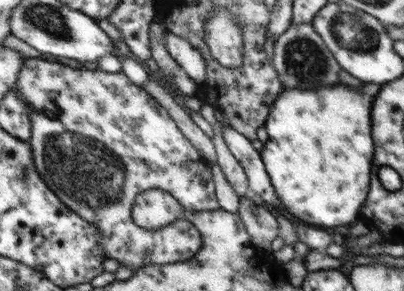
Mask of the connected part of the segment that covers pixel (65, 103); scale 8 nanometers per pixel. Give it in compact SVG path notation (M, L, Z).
M29 58L22 63L18 73L16 87L19 96L28 103L28 114L31 122L31 135L29 148L32 150L32 156L39 177L57 194L57 197L68 205L75 213L78 213L83 219L86 219L91 225L95 226L99 233L100 239L98 244L104 251L107 258L116 259L121 266L129 267L134 272L149 264L172 264L174 261L191 260L194 255L201 249L202 235L200 231L193 226L189 220L181 219L176 226L165 227L160 229L143 229L133 223L132 205L135 198L146 189L162 189L171 193L175 199L183 206L193 212L213 211L219 209L220 205L216 198L216 185L213 176L207 166L207 160L193 147L193 144L183 135L178 125L173 121L169 112L163 108L149 93L145 92L141 86L133 84L129 77L120 70L119 72L109 73L97 70L88 70L87 68L71 68L61 62L51 62L41 58Z

